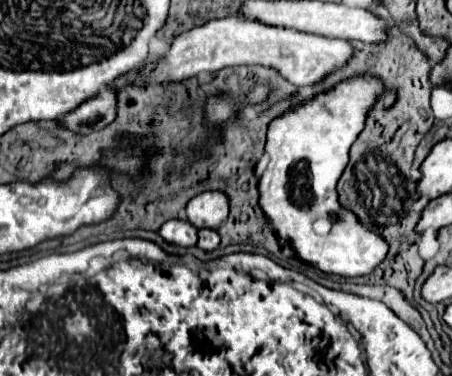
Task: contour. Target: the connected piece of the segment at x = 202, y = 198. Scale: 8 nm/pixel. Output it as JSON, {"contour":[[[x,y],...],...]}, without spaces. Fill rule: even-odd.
{"contour":[[[204,191],[188,201],[186,215],[198,229],[218,229],[228,217],[228,197],[220,191]]]}

